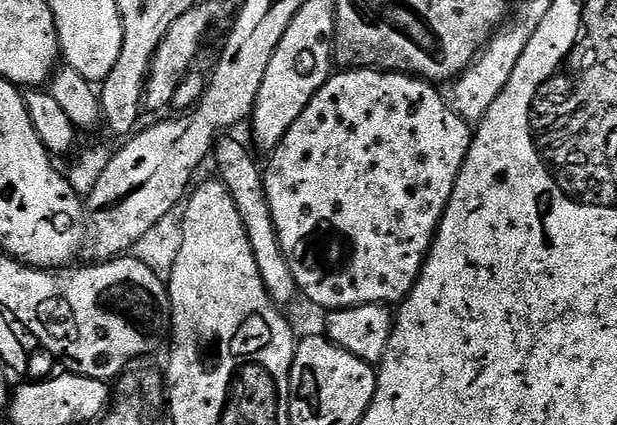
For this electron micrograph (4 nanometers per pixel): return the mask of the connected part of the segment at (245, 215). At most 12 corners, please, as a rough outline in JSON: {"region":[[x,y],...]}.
{"region":[[238,139],[212,152],[232,193],[264,289],[276,305],[299,294],[284,261],[260,163]]}

